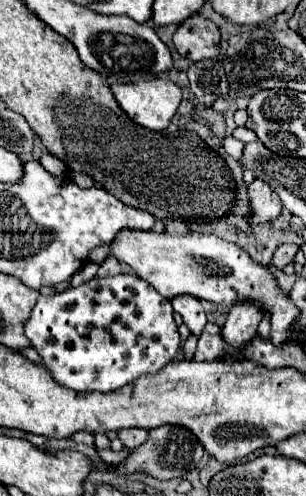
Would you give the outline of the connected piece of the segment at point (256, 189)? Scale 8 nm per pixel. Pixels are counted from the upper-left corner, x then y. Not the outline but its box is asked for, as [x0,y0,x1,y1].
[247,180,281,226]

